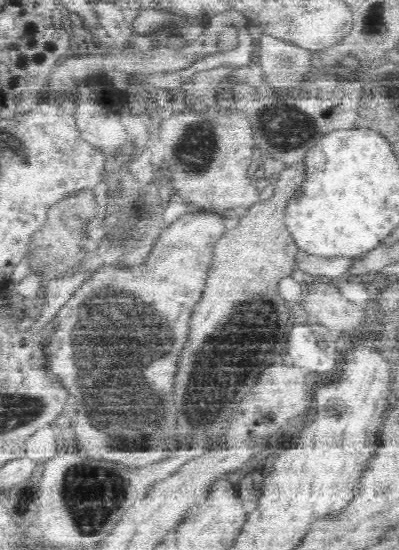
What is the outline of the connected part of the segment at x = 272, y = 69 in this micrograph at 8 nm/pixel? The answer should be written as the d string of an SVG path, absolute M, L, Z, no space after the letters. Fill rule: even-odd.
M280 39L268 41L268 49L256 49L256 58L265 73L266 81L280 89L294 87L310 69L308 51L292 47Z

